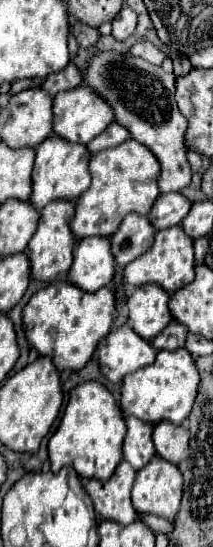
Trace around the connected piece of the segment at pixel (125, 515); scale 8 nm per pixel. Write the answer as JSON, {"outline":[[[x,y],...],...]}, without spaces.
{"outline":[[[122,461],[110,479],[90,479],[86,483],[86,491],[90,493],[94,509],[102,519],[110,519],[120,525],[136,521],[136,511],[130,501],[130,489],[134,485],[134,479],[136,471],[126,461]]]}

